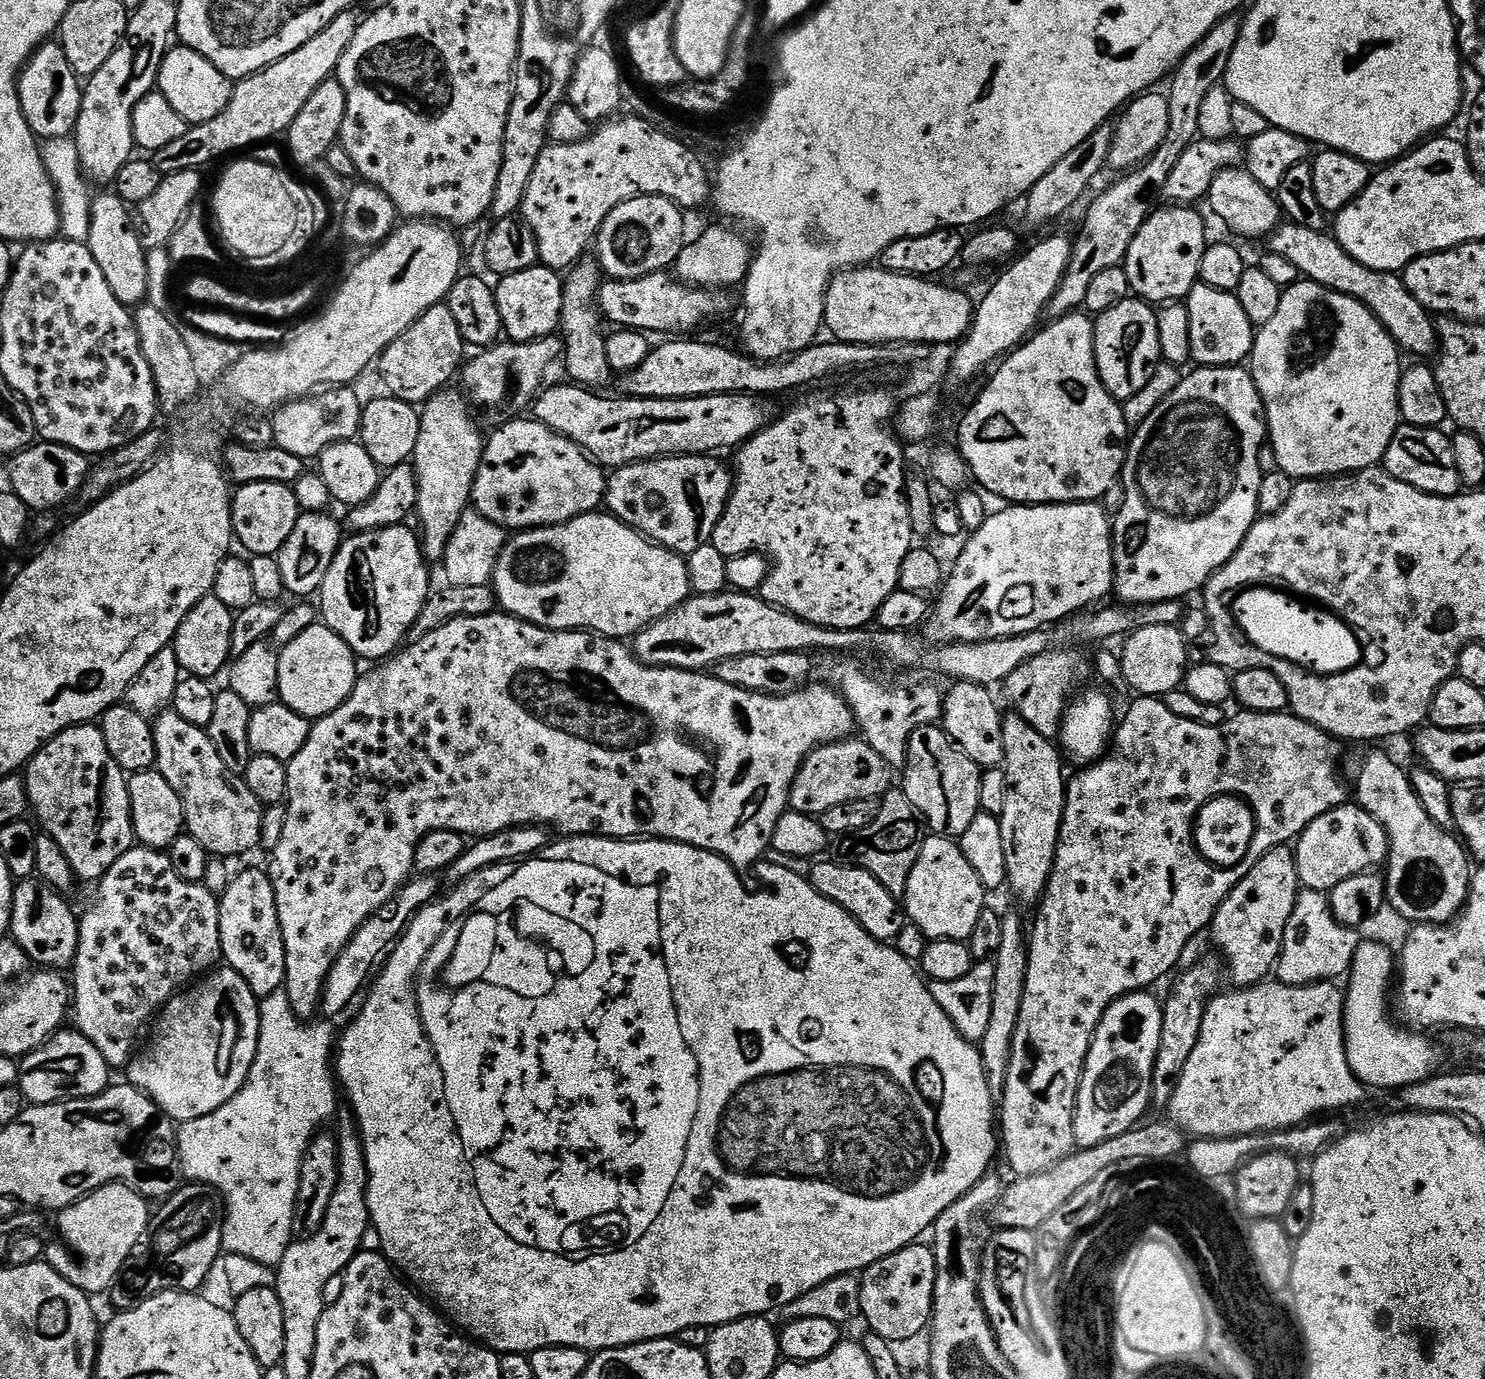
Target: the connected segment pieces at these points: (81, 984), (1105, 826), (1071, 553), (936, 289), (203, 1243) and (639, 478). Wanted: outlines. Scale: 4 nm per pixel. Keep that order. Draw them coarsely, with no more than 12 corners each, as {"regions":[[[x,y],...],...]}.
{"regions":[[[134,846],[79,917],[74,1028],[124,1070],[222,956],[220,901]],[[1136,696],[1064,789],[998,1132],[1073,1151],[1115,1000],[1349,799],[1285,710]],[[1096,502],[1017,504],[963,541],[922,632],[1038,632],[1114,588]],[[879,266],[837,272],[823,327],[847,344],[955,345],[974,300]],[[188,1182],[163,1201],[117,1309],[199,1293],[222,1255],[224,1201]],[[720,458],[617,468],[607,511],[687,558],[732,493]]]}

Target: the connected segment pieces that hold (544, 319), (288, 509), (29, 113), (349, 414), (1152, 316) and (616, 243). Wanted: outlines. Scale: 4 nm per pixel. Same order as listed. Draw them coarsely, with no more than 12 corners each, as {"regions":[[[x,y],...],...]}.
{"regions":[[[537,266],[495,285],[503,335],[529,344],[560,328],[565,285]],[[239,485],[232,531],[276,556],[301,516],[295,487]],[[58,42],[33,52],[16,81],[41,141],[71,137],[81,77]],[[348,386],[289,400],[275,447],[300,460],[356,440],[362,400]],[[1139,299],[1094,320],[1096,369],[1118,402],[1161,363],[1158,318]],[[635,196],[596,233],[613,280],[671,269],[684,249],[680,205]]]}

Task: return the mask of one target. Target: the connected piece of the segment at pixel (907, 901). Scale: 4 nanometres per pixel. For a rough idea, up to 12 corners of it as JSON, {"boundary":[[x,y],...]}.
{"boundary":[[929,835],[902,897],[929,940],[967,941],[986,889]]}

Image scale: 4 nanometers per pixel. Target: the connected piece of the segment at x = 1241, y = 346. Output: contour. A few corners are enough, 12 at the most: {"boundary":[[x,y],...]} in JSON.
{"boundary":[[1235,292],[1186,297],[1197,365],[1240,366],[1254,325]]}

